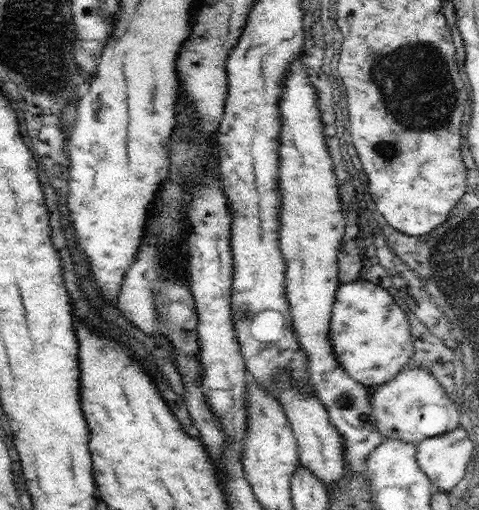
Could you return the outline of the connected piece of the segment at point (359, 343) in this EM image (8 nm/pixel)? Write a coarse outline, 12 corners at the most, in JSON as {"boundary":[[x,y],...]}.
{"boundary":[[339,286],[333,354],[367,387],[412,362],[405,312],[387,290]]}

